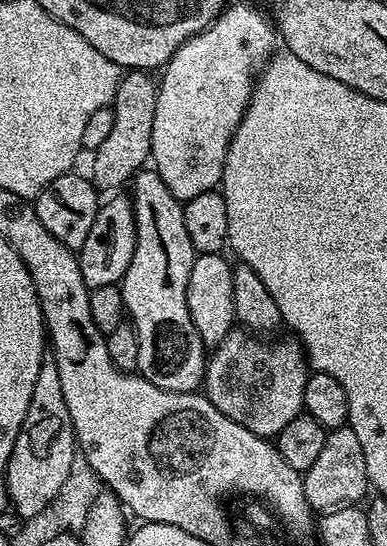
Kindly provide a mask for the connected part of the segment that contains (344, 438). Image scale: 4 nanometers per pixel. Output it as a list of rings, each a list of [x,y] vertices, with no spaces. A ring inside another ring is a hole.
[[[350,425],[337,427],[326,432],[324,445],[317,461],[302,472],[305,501],[309,501],[312,512],[326,513],[342,507],[362,504],[368,498],[369,484],[365,469],[365,452],[361,449],[361,440],[353,433]]]

